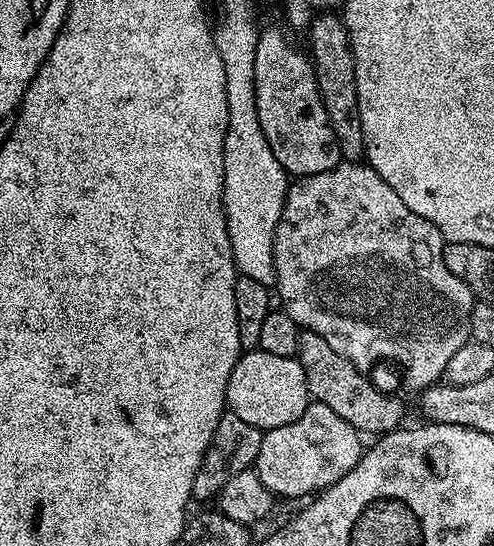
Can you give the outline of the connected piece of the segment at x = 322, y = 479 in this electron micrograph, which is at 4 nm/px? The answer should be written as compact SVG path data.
M310 403L295 422L285 423L283 426L263 432L256 462L258 478L268 487L270 493L279 498L306 496L309 498L311 495L321 493L329 485L335 485L340 479L344 479L344 475L348 475L348 471L352 471L352 467L356 467L364 452L361 440L363 441L363 438L358 430L352 427L352 423L344 423L344 419L340 419L340 415L332 411L332 407Z

